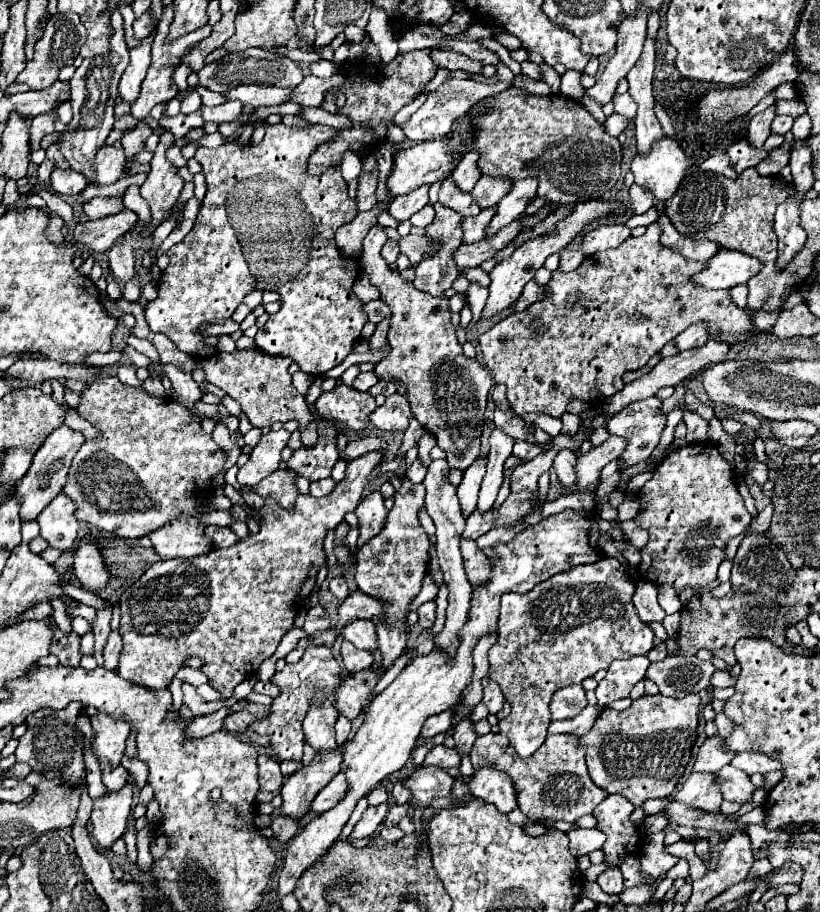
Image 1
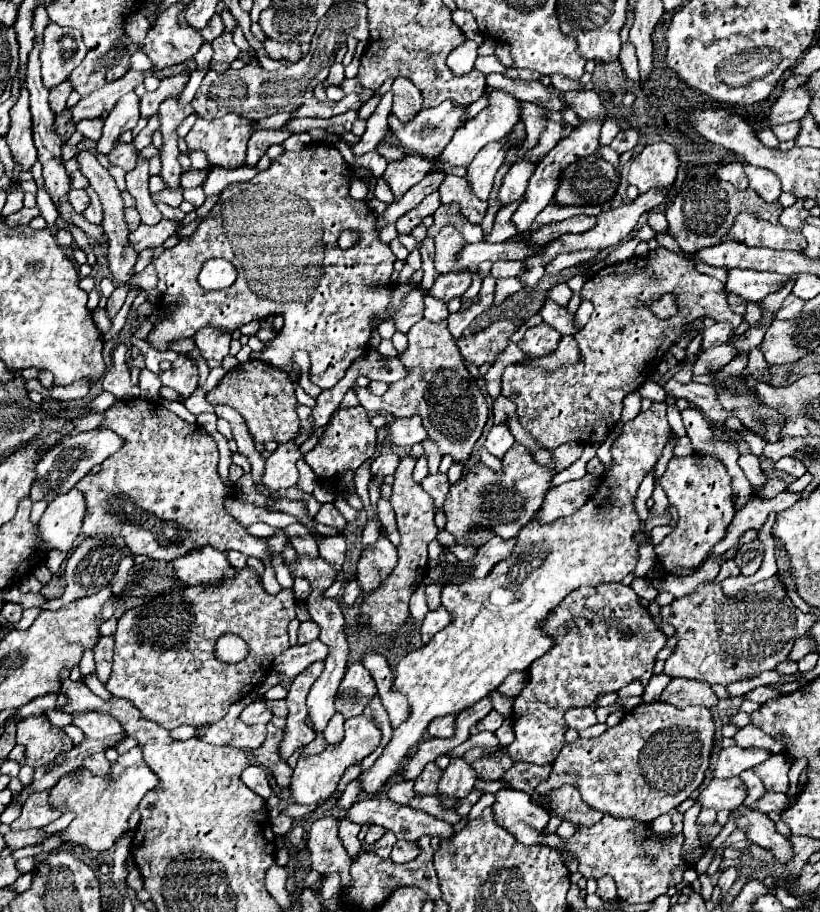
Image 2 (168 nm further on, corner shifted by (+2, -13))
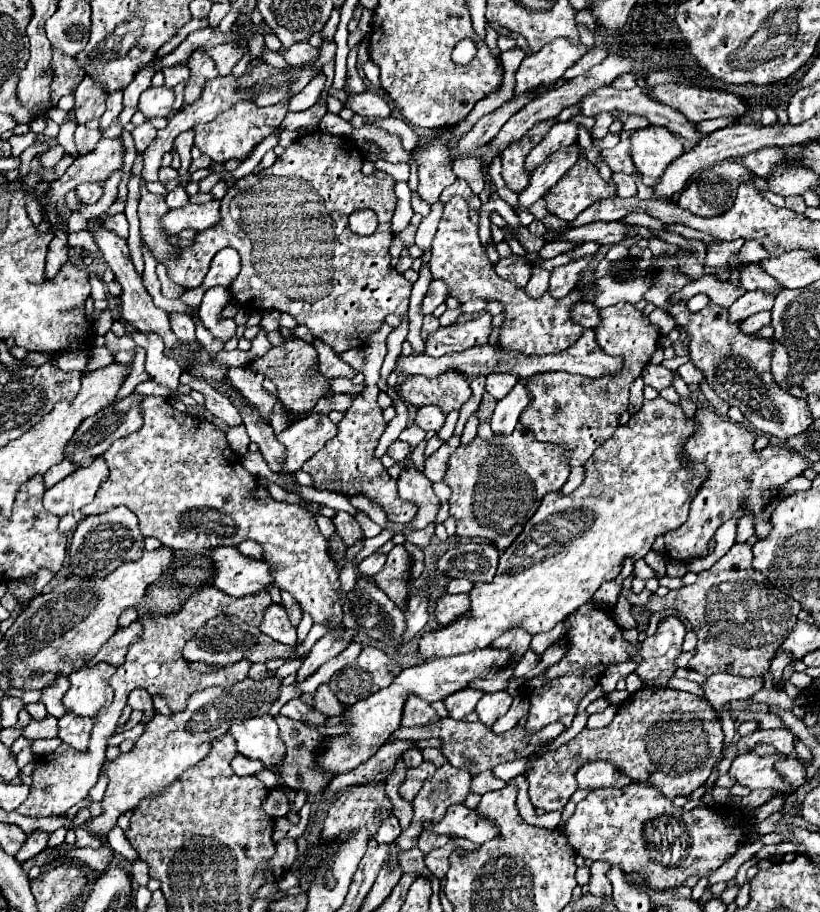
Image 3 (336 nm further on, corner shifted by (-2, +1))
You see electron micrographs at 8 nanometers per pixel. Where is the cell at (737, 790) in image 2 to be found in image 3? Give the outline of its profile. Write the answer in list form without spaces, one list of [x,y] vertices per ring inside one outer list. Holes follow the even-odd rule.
[[[744,754],[744,756],[736,756],[728,776],[736,778],[736,782],[740,786],[746,786],[750,790],[758,790],[758,788],[774,788],[774,790],[784,790],[784,792],[792,793],[789,784],[784,784],[782,778],[778,778],[778,774],[774,774],[774,762],[780,758],[778,756],[756,756],[756,754]]]

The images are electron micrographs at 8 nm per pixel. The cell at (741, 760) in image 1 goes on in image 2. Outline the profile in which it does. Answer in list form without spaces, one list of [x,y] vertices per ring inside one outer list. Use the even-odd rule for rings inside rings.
[[[774,754],[770,760],[754,766],[754,772],[760,776],[768,792],[788,792],[790,766],[792,766],[792,760],[786,760],[786,756],[782,754]]]

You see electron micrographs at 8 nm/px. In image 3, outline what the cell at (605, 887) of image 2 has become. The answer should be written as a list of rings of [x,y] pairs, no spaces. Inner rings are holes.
[[[594,862],[590,866],[592,878],[590,878],[590,894],[594,896],[610,896],[612,894],[612,884],[608,880],[608,870],[612,866],[608,862]]]

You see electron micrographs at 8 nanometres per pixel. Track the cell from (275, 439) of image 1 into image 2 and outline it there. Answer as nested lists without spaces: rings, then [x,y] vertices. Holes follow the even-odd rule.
[[[296,442],[280,444],[272,456],[266,460],[266,472],[262,476],[262,482],[270,490],[290,488],[298,482],[298,468],[296,462],[302,458],[300,446]]]

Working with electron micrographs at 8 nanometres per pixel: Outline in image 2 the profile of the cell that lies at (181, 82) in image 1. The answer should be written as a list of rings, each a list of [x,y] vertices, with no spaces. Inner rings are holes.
[[[204,42],[204,44],[202,44],[202,48],[200,48],[200,52],[194,56],[194,58],[196,58],[196,64],[198,64],[198,70],[200,70],[200,68],[204,68],[204,66],[212,60],[212,54],[214,54],[212,44]]]

